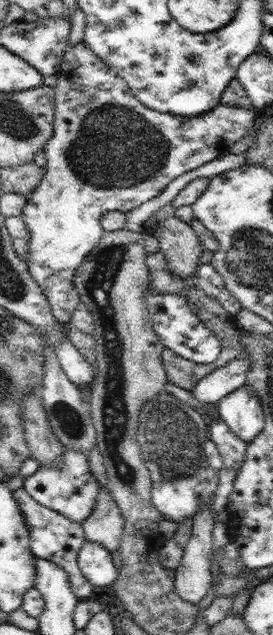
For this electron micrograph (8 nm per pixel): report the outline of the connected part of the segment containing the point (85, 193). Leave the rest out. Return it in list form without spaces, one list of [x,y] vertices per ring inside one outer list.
[[[84,40],[73,47],[65,50],[64,57],[60,63],[60,73],[58,75],[57,85],[54,87],[54,132],[53,137],[46,143],[45,151],[47,164],[45,166],[46,175],[37,188],[27,197],[27,204],[20,216],[25,221],[31,239],[29,239],[29,257],[27,266],[29,273],[41,287],[43,293],[48,297],[49,306],[53,310],[55,320],[64,325],[72,319],[73,313],[80,303],[79,294],[74,286],[74,275],[77,268],[85,262],[85,259],[93,247],[99,244],[104,235],[104,229],[101,225],[101,217],[105,213],[115,211],[127,214],[135,208],[140,208],[144,203],[151,201],[163,191],[167,185],[189,171],[198,169],[200,165],[205,165],[208,161],[213,161],[216,157],[222,156],[227,152],[236,141],[243,139],[255,123],[255,114],[257,110],[245,109],[244,107],[233,107],[230,105],[219,104],[208,112],[199,116],[181,116],[171,113],[159,113],[145,107],[141,101],[133,95],[129,84],[113,69],[110,68],[100,57],[97,57],[92,49],[86,45]]]

